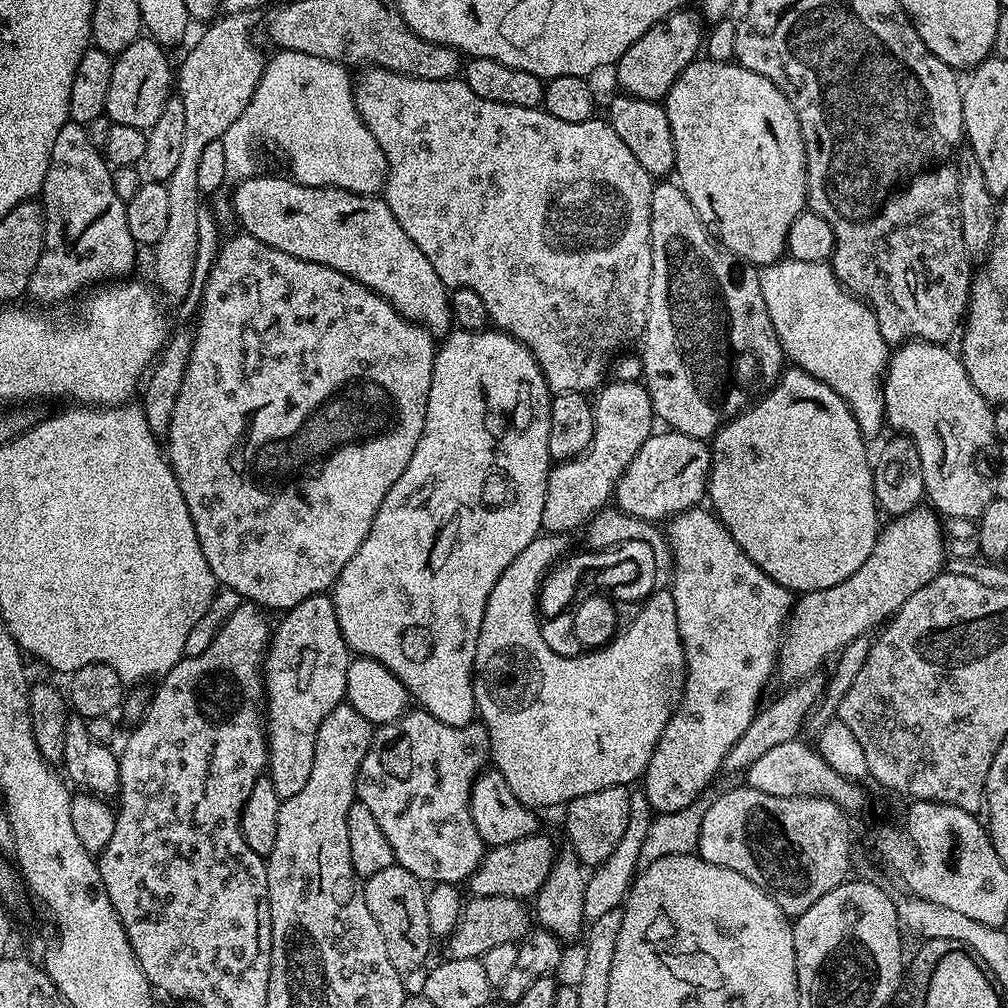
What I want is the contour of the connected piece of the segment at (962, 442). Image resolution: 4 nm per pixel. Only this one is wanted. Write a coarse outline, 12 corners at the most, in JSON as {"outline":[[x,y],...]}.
{"outline":[[909,340],[884,418],[914,442],[929,505],[975,521],[994,408],[943,344]]}

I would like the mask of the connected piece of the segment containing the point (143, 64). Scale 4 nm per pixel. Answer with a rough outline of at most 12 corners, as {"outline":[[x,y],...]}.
{"outline":[[151,38],[112,61],[104,111],[145,130],[174,92],[174,68]]}

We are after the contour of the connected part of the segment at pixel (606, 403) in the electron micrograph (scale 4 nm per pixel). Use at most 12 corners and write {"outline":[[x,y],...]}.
{"outline":[[640,380],[595,393],[594,438],[548,473],[545,533],[583,529],[653,435]]}

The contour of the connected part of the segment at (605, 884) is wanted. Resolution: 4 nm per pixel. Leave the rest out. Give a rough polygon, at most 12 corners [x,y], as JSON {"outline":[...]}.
{"outline":[[632,792],[614,854],[587,873],[585,921],[621,907],[637,875],[654,813]]}

